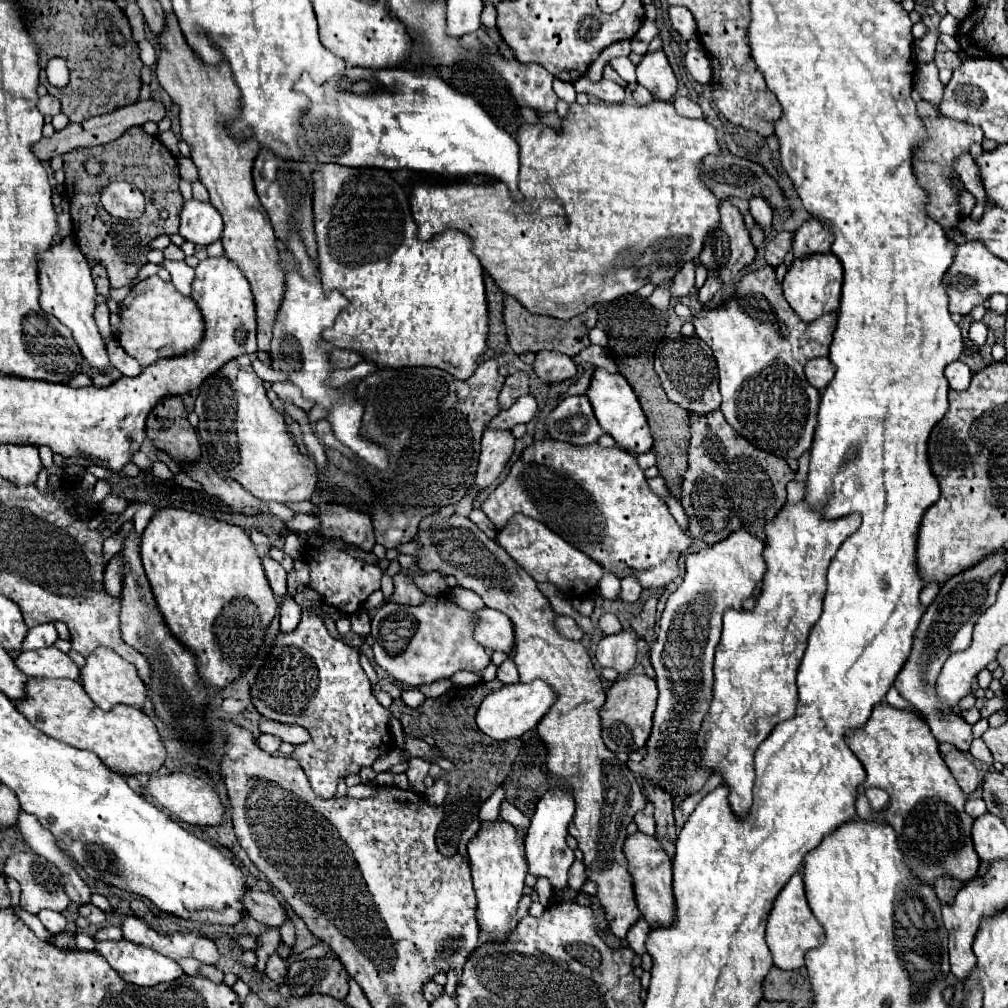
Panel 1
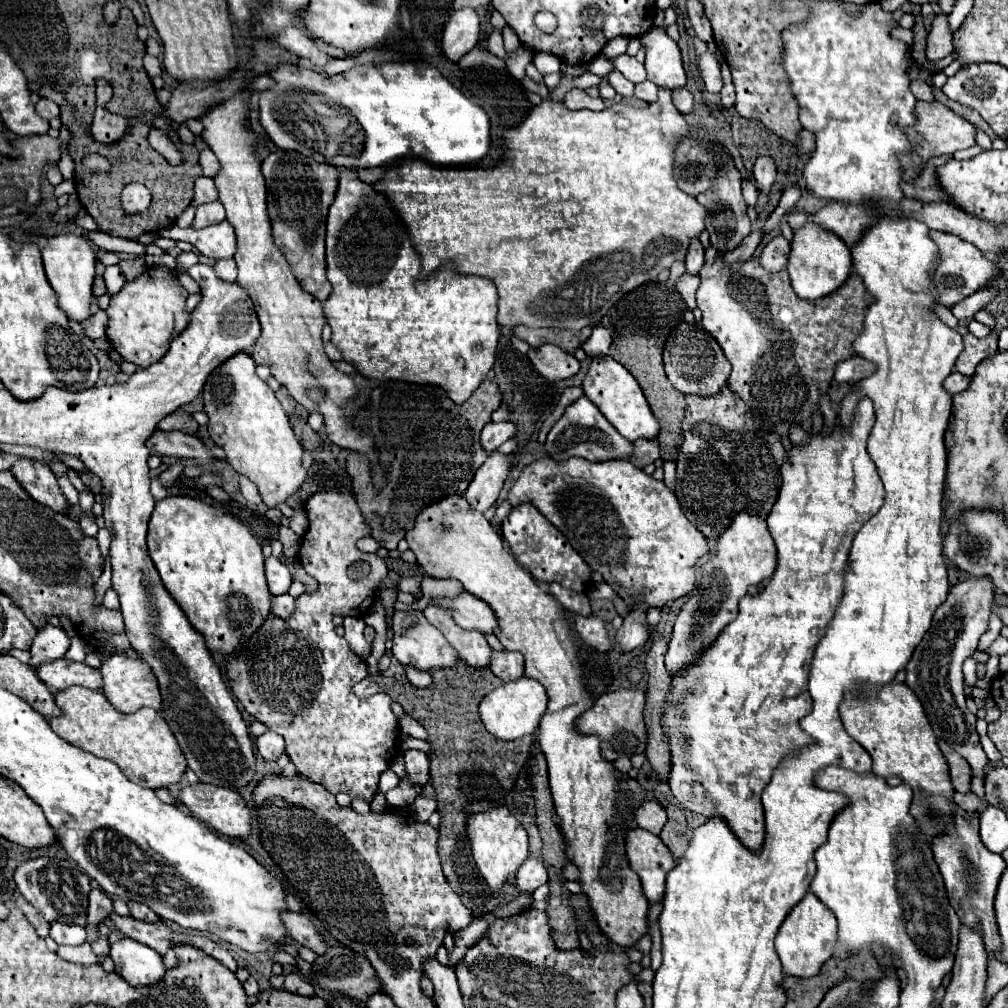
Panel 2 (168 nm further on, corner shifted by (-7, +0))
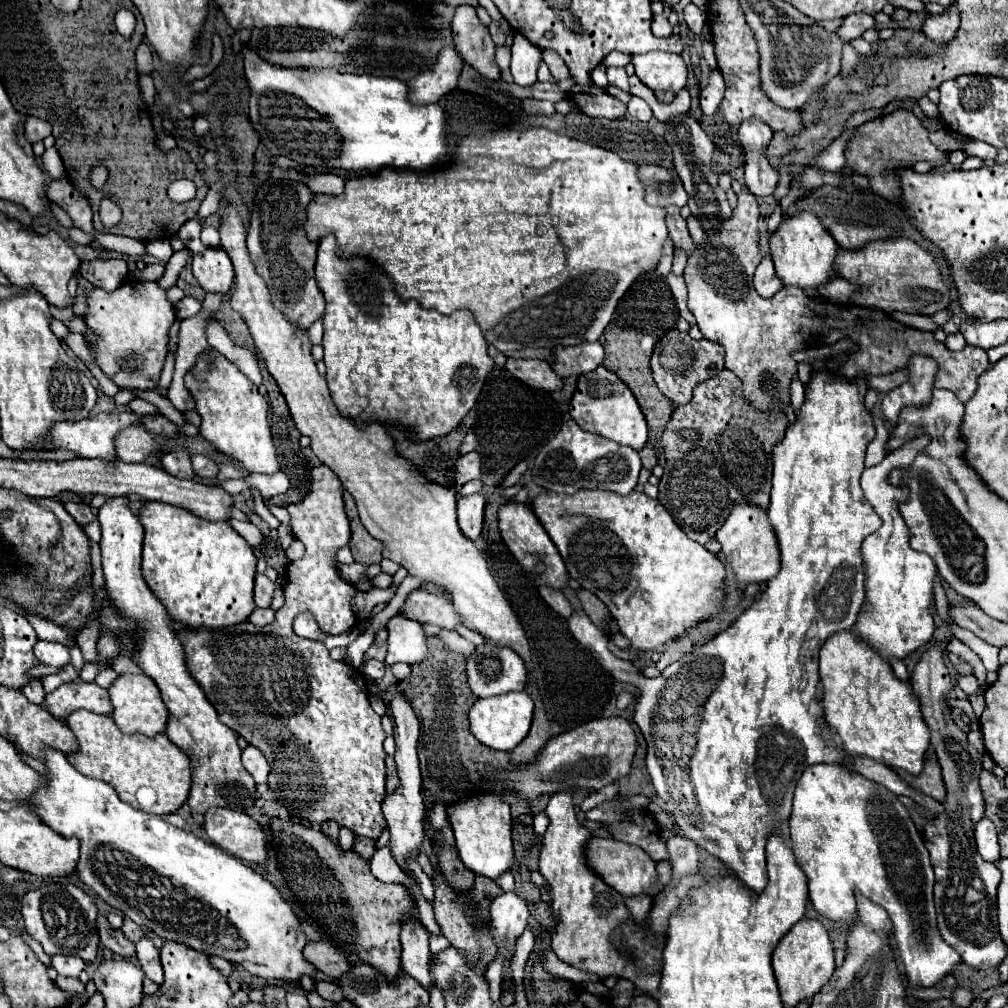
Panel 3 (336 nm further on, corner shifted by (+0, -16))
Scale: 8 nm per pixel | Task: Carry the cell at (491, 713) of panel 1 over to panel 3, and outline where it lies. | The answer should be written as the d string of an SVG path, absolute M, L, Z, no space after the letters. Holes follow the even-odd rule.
M523 690L513 692L513 694L499 694L493 698L481 698L469 710L469 722L471 722L473 736L481 744L493 750L505 750L505 752L511 752L527 736L531 720L533 720L533 700Z

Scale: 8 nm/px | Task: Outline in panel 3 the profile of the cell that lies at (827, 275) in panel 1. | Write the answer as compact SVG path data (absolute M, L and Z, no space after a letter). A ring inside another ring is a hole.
M795 212L791 220L781 224L777 232L769 238L769 246L771 246L771 256L775 262L777 276L785 286L797 286L801 290L807 288L817 290L819 286L837 278L835 258L839 246L833 240L833 236L829 236L825 226L819 224L813 212Z

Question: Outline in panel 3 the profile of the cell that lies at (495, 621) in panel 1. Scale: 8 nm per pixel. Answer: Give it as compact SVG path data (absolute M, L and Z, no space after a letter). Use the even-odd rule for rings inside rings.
M413 590L407 596L403 614L419 624L435 624L443 630L457 630L457 626L463 624L449 600L425 590Z

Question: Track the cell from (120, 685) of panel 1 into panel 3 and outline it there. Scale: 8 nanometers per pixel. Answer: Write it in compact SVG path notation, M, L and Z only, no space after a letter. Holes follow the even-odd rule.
M121 674L111 686L109 686L109 698L113 704L111 718L119 726L123 734L141 732L145 736L155 736L165 732L167 726L167 708L159 696L159 688L155 682L145 674Z

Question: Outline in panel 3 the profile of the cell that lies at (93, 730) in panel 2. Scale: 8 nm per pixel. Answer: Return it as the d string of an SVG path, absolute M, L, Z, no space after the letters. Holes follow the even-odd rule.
M89 710L71 712L65 724L73 730L79 750L69 752L67 760L85 776L103 780L115 788L119 798L137 810L151 814L177 812L189 796L191 766L185 752L181 752L165 734L153 738L141 734L121 734L111 716L93 714Z

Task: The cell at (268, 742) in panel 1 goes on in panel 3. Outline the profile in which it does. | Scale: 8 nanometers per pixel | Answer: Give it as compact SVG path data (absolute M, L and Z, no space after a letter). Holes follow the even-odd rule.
M247 746L247 748L243 750L241 760L243 760L243 764L245 764L247 772L255 778L255 782L257 782L257 784L267 782L267 776L269 776L271 766L269 766L269 762L267 762L265 754L263 754L259 748L255 748L255 746Z

